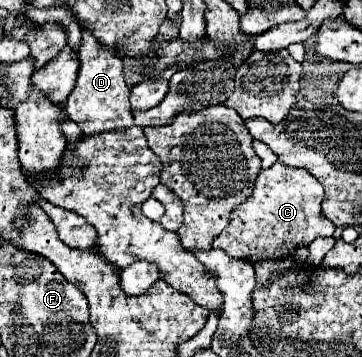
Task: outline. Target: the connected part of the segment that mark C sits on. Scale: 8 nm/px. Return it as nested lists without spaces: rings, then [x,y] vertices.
[[[277,162],[269,170],[259,172],[253,194],[235,208],[229,226],[213,240],[213,248],[221,248],[229,256],[247,262],[293,256],[299,246],[309,246],[319,236],[333,236],[335,226],[323,216],[321,200],[323,188],[315,176]]]

